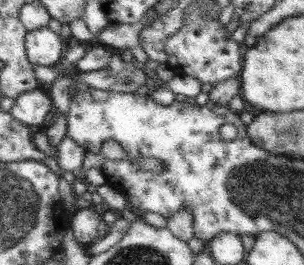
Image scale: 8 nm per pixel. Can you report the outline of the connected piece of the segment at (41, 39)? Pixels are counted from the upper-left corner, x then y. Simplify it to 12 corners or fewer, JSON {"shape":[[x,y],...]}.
{"shape":[[48,27],[29,31],[34,65],[56,66],[70,44]]}

